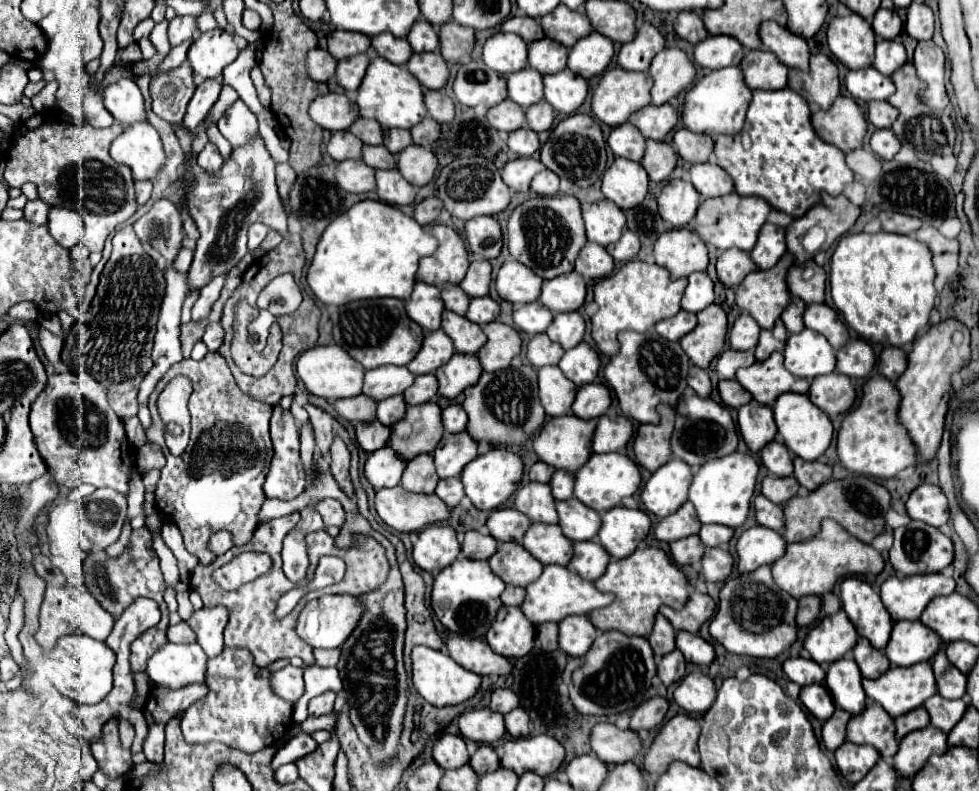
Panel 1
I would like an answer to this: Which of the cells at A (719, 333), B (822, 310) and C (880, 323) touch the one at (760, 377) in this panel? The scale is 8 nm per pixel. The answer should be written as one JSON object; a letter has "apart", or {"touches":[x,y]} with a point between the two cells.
{"A":"apart","B":"apart","C":"apart"}

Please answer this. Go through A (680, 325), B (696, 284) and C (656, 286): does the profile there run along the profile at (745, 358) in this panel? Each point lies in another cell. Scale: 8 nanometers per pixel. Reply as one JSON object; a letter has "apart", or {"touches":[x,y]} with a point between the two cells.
{"A":"apart","B":"apart","C":"apart"}

